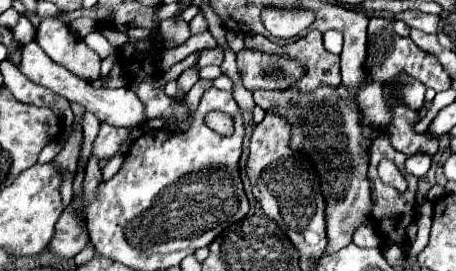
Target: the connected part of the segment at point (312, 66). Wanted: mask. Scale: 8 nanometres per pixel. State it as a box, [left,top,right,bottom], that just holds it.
[246,31,340,91]

